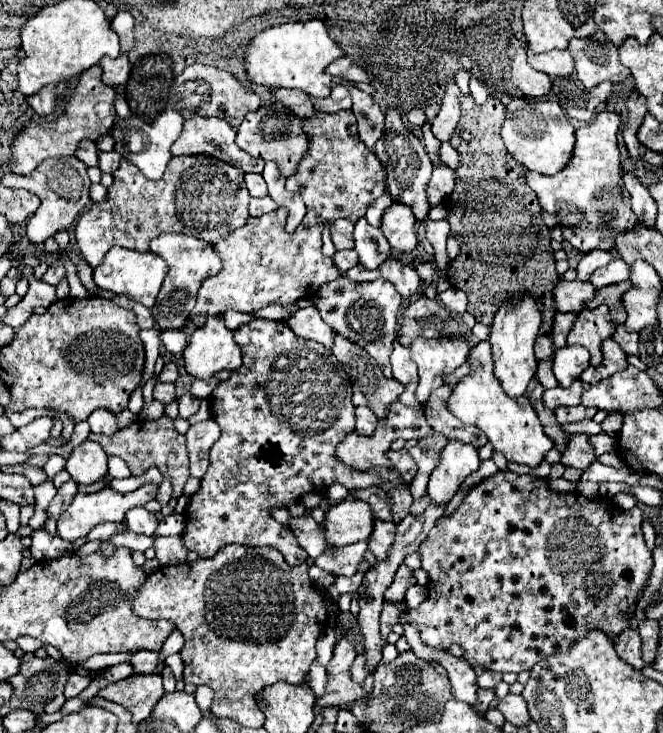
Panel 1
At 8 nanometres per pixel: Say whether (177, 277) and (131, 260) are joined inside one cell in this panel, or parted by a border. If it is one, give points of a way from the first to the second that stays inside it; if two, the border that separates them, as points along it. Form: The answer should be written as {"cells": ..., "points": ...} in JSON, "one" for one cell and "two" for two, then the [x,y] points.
{"cells":"two","points":[[150,250],[153,253],[160,255],[165,260],[165,263],[168,267],[167,276],[163,281],[155,306],[151,310]]}

